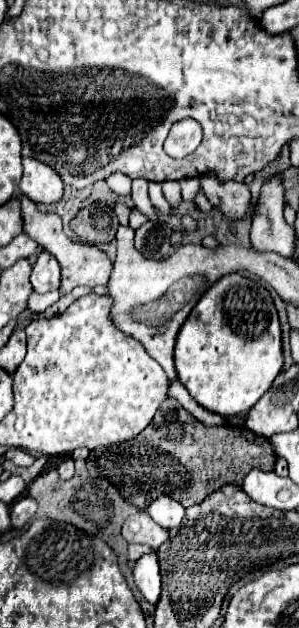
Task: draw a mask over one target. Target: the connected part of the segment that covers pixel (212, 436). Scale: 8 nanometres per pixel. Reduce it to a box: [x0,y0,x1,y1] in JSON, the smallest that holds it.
[87,398,275,510]

